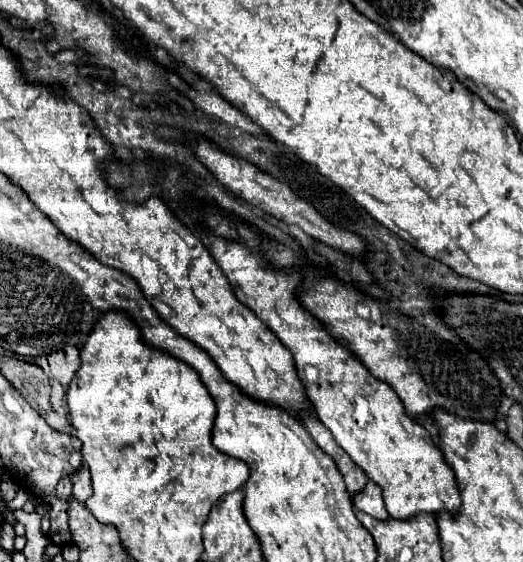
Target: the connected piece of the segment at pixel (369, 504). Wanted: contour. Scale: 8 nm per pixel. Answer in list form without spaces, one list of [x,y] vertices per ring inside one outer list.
[[[368,479],[364,491],[360,491],[360,495],[354,495],[354,507],[358,507],[360,511],[376,517],[376,519],[388,519],[388,511],[384,507],[384,499],[382,499],[382,491],[376,483],[372,483]]]

